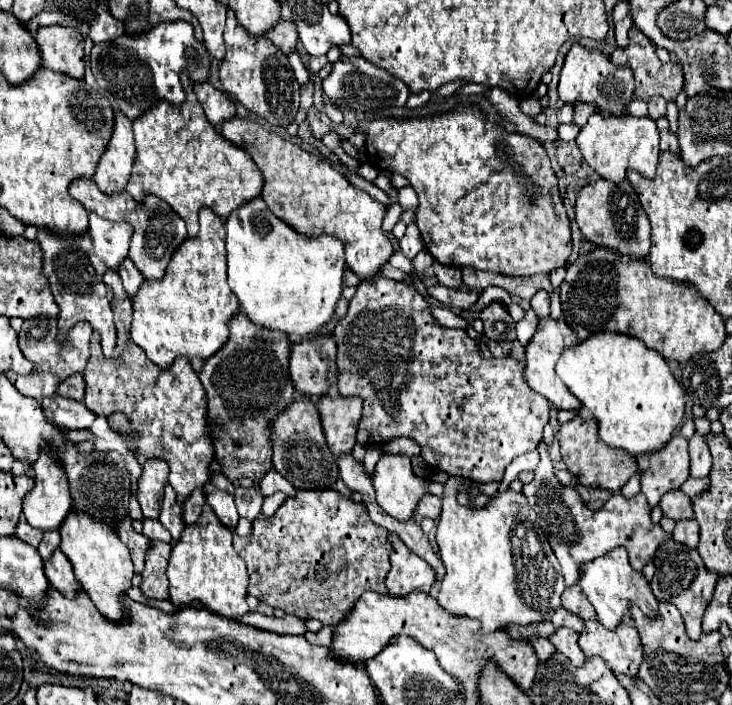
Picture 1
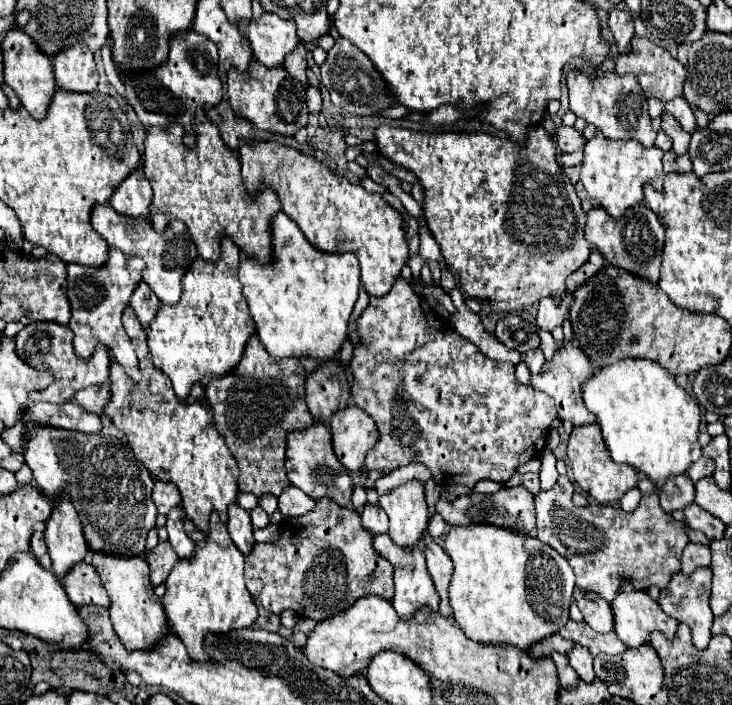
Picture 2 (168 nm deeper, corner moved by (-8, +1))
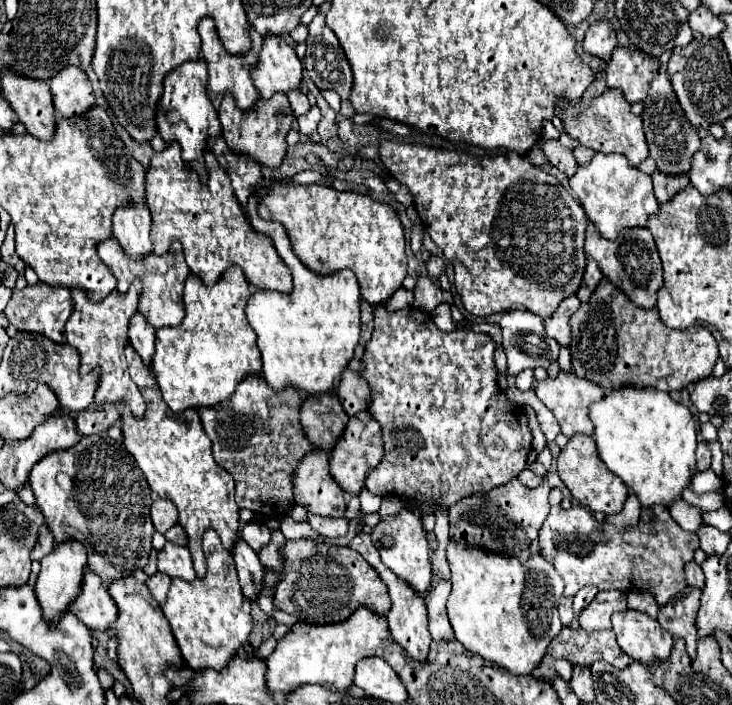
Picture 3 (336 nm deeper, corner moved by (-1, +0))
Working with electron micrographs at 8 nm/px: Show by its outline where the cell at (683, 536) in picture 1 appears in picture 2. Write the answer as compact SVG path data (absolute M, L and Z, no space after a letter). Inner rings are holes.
M687 544L687 548L683 550L683 560L681 560L681 570L691 574L695 572L695 568L703 568L711 564L711 550L709 546L701 546L701 544Z

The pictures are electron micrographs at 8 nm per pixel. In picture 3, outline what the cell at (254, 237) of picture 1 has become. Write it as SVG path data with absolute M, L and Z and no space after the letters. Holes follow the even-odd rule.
M264 221L266 233L272 237L278 255L292 271L294 287L290 293L280 291L264 291L256 289L248 303L246 303L246 317L254 333L258 335L258 349L262 353L262 377L270 383L272 389L284 389L292 385L296 389L304 389L306 393L320 393L320 391L334 391L342 369L354 357L354 347L358 345L360 337L360 291L358 281L350 269L340 269L332 275L316 275L310 271L292 251L290 239L286 237L286 229L278 221Z

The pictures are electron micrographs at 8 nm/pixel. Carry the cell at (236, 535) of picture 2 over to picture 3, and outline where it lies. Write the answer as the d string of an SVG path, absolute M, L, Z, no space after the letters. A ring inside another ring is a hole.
M238 537L234 549L232 549L232 557L236 563L236 571L240 577L240 587L244 597L248 599L256 599L258 597L258 589L262 587L262 575L264 575L264 567L256 555L254 549L250 549L250 545L246 545L246 541L242 537Z

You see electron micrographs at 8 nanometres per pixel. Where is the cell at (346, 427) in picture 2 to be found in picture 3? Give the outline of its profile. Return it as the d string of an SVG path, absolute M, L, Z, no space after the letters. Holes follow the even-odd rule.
M360 411L354 417L350 417L350 421L346 425L346 431L334 443L334 447L330 449L330 473L344 491L348 491L352 495L358 495L360 489L364 487L366 473L370 469L374 469L374 465L380 463L382 453L384 453L382 431L380 431L378 421L374 421L368 411Z

